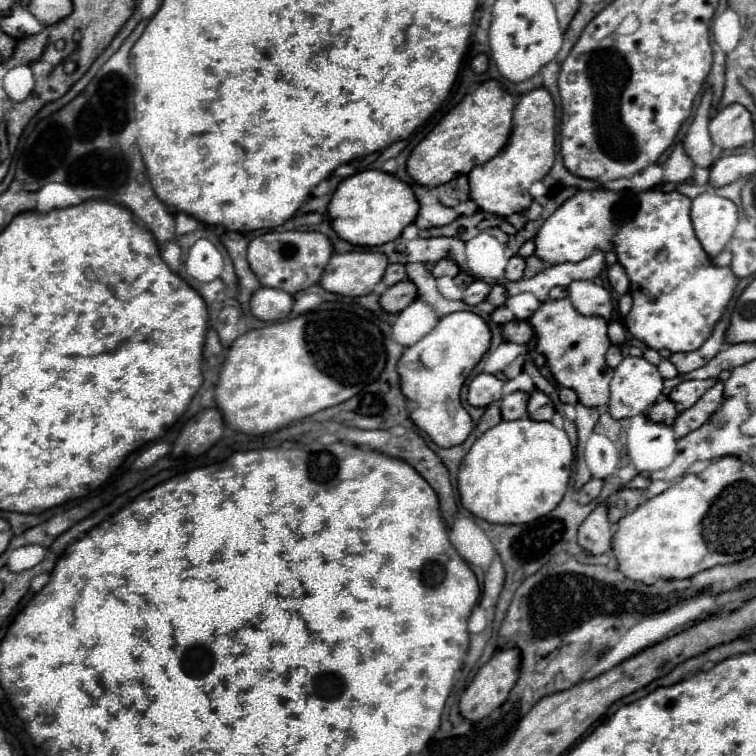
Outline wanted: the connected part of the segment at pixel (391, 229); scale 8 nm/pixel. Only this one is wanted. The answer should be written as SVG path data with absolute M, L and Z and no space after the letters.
M365 170L345 178L337 186L329 204L333 230L339 234L339 238L359 246L381 246L399 238L403 228L417 218L417 212L419 202L413 188L383 170Z

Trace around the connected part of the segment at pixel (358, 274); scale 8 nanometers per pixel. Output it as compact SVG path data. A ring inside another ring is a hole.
M351 250L333 254L329 260L321 286L343 296L365 296L381 282L389 260L383 252Z

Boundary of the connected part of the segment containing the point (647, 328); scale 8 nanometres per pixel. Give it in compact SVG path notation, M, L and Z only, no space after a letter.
M659 188L653 190L579 190L575 196L565 200L539 228L535 236L535 254L547 264L561 262L581 262L593 254L593 250L609 252L613 250L619 258L619 264L625 268L631 280L631 298L633 308L625 318L627 330L649 348L661 350L667 348L671 352L693 352L703 346L703 342L711 336L715 324L725 314L733 292L739 284L739 278L733 274L731 266L715 266L713 260L705 254L701 242L695 236L691 224L691 198L673 190L663 192Z

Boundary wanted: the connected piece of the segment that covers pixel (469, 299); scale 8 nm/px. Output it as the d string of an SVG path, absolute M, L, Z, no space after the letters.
M475 280L475 282L471 282L471 284L467 286L467 290L463 292L463 300L465 300L467 304L479 304L479 302L483 302L483 300L487 298L489 290L491 290L491 284L487 284L487 282L483 282L483 280Z

